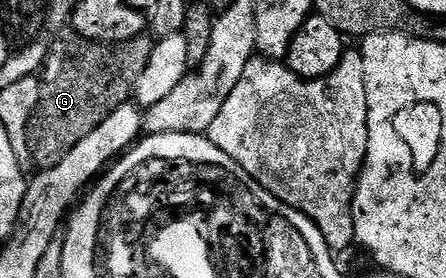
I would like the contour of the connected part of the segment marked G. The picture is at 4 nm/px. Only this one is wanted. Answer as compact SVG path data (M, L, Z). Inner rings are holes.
M71 29L60 34L64 33L65 35L58 36L56 40L51 40L48 58L42 68L41 97L28 123L32 161L40 169L58 165L84 137L93 133L119 106L133 98L138 77L146 73L146 65L150 61L154 46L153 40L148 40L147 34L121 43L95 43Z

